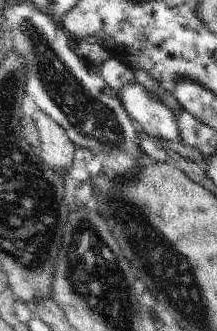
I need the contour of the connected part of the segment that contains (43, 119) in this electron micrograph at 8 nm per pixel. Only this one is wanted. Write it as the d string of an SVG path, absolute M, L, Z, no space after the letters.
M43 109L34 112L32 119L40 134L40 157L50 169L63 176L74 164L74 142L67 136L63 127Z

